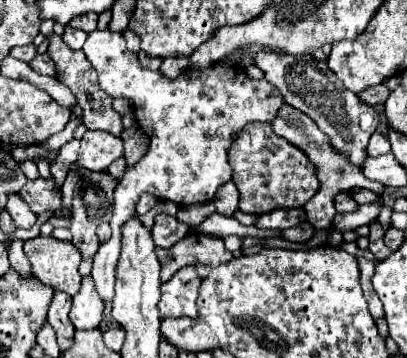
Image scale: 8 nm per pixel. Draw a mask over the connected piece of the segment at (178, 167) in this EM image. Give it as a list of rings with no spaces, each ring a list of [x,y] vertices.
[[[93,31],[83,51],[91,65],[99,73],[99,83],[113,99],[125,97],[133,101],[133,111],[139,127],[151,139],[151,145],[143,159],[125,169],[123,179],[115,187],[111,239],[101,243],[93,257],[91,277],[105,303],[115,295],[115,267],[121,255],[123,225],[133,217],[135,205],[143,193],[151,193],[157,199],[175,201],[179,205],[213,201],[217,189],[231,181],[233,169],[229,169],[227,149],[235,139],[235,133],[251,123],[271,123],[283,97],[269,81],[253,81],[243,69],[227,69],[223,65],[211,65],[207,69],[187,69],[177,79],[163,77],[159,71],[145,71],[139,65],[135,53],[127,51],[125,37],[111,31]]]

